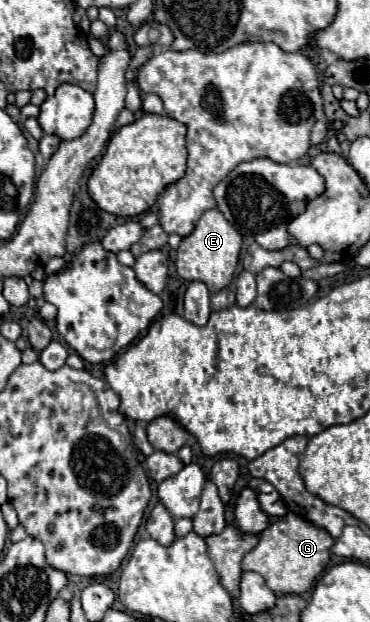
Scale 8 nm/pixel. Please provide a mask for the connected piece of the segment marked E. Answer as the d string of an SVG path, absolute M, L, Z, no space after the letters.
M210 209L202 213L196 223L196 229L182 239L176 257L176 269L182 279L188 281L202 281L210 291L220 291L228 287L236 273L238 255L242 247L242 235L224 219L218 209Z

